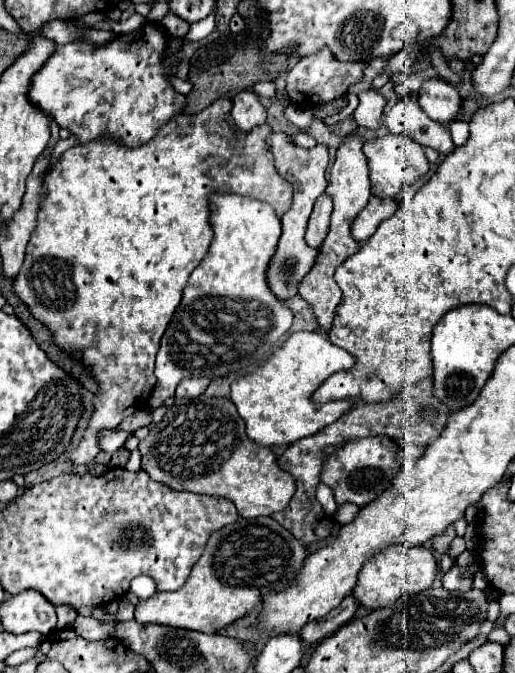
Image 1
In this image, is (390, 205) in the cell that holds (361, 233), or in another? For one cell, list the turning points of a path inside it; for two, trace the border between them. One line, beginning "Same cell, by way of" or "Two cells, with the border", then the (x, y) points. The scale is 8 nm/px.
Same cell, by way of (375, 217)

